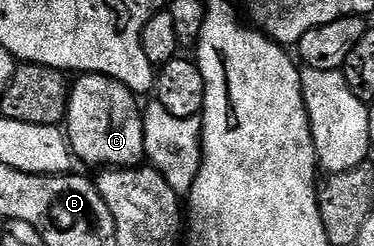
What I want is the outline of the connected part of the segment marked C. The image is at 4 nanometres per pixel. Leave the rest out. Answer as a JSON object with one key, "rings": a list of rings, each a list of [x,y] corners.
{"rings":[[[81,74],[78,82],[72,83],[69,92],[69,113],[67,115],[67,137],[69,148],[78,163],[86,162],[96,168],[120,168],[139,166],[146,161],[145,137],[143,136],[143,106],[138,95],[131,93],[123,84],[102,74]]]}

